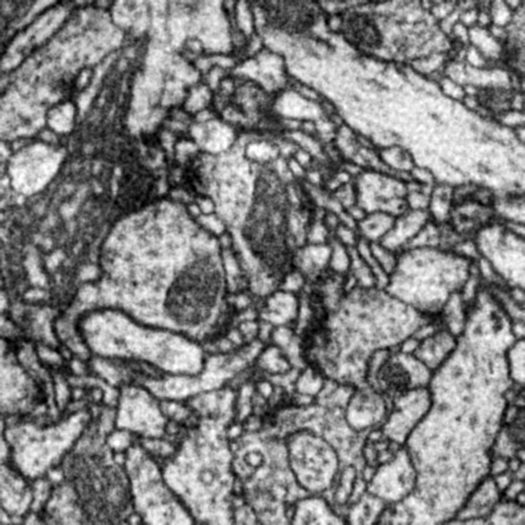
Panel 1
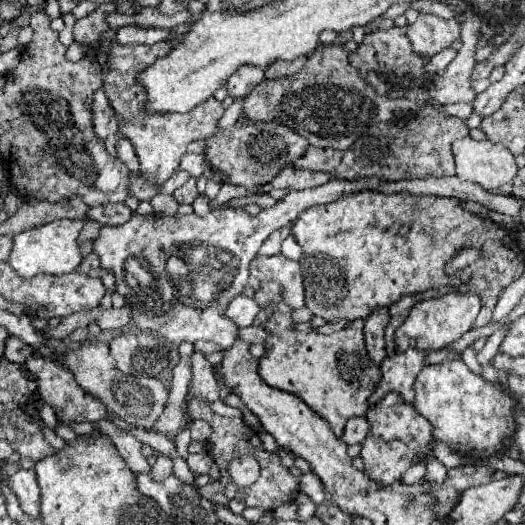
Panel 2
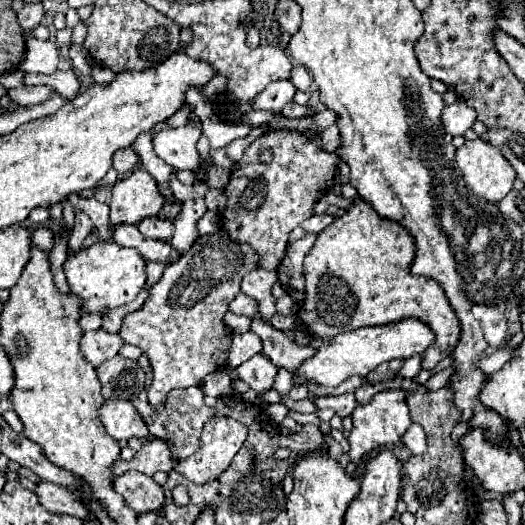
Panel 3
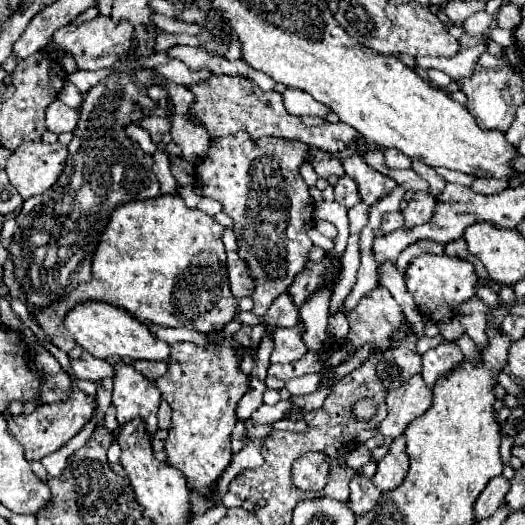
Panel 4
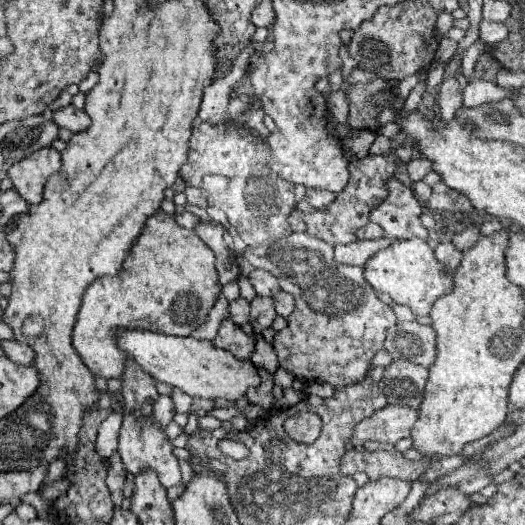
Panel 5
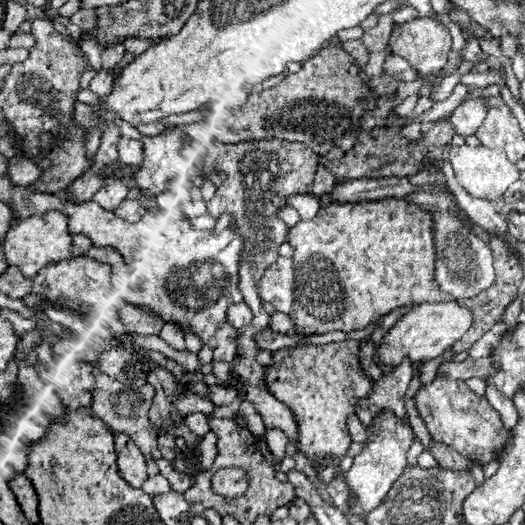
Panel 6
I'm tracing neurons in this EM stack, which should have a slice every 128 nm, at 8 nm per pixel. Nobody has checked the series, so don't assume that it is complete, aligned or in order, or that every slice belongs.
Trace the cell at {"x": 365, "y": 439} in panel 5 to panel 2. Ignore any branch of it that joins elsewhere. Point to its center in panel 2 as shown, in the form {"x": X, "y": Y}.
{"x": 139, "y": 402}

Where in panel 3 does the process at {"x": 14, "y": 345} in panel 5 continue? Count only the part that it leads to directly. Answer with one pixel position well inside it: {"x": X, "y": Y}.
{"x": 493, "y": 363}

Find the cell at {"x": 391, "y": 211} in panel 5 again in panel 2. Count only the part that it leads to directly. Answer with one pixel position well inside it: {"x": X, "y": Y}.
{"x": 159, "y": 142}

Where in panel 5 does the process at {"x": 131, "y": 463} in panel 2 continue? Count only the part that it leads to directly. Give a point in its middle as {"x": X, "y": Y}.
{"x": 379, "y": 498}

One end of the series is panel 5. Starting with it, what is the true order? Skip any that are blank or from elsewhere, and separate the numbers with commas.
5, 3, 1, 4, 6, 2

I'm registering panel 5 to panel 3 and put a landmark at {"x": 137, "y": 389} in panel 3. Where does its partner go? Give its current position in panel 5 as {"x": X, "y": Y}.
{"x": 387, "y": 389}

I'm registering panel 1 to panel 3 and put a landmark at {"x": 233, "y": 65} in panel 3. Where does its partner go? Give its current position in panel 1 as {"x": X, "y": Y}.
{"x": 291, "y": 65}

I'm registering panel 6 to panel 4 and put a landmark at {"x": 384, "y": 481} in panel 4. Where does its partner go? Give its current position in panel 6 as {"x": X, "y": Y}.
{"x": 136, "y": 487}

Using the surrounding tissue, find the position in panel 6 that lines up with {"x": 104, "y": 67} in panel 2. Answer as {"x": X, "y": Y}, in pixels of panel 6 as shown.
{"x": 108, "y": 61}

